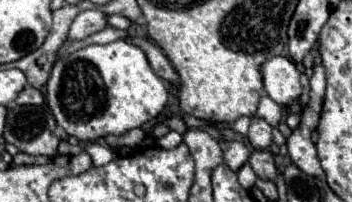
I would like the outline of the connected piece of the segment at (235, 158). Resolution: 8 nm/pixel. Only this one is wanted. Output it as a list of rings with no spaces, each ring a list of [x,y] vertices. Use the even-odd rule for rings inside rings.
[[[236,140],[224,142],[222,148],[224,148],[224,162],[226,162],[234,172],[236,172],[236,170],[248,160],[248,156],[250,156],[250,150],[248,150],[242,142],[236,142]]]

